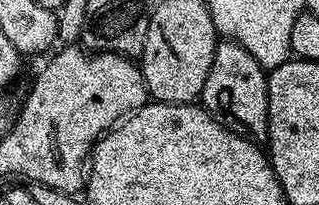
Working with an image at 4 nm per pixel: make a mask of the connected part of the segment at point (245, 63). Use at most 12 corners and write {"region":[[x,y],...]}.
{"region":[[241,44],[216,45],[201,102],[267,133],[267,74]]}

